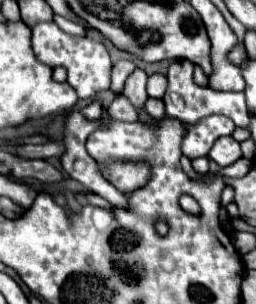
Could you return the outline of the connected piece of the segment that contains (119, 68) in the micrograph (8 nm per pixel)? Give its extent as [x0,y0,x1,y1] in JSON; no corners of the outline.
[110,60,136,94]

